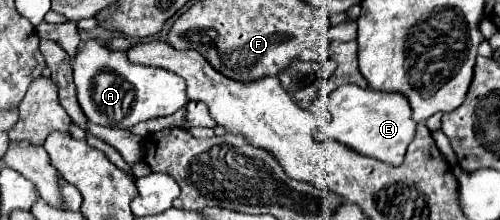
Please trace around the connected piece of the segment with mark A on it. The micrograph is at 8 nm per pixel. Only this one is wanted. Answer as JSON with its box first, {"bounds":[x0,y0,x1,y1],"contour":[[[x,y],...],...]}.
{"bounds":[71,40,187,128],"contour":[[[87,40],[79,46],[77,54],[71,58],[79,106],[87,120],[111,126],[129,128],[151,118],[169,116],[183,108],[187,102],[185,80],[165,68],[151,68],[135,64],[127,58],[127,52],[109,50],[101,40]]]}

